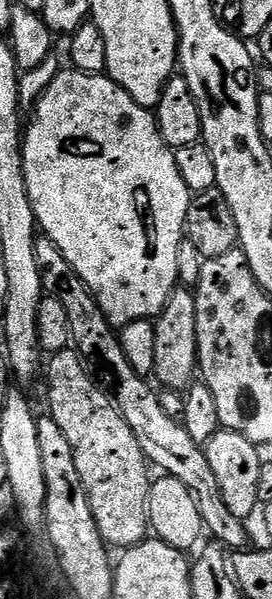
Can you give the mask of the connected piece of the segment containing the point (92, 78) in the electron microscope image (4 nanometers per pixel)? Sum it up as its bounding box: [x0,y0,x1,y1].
[22,68,192,327]

